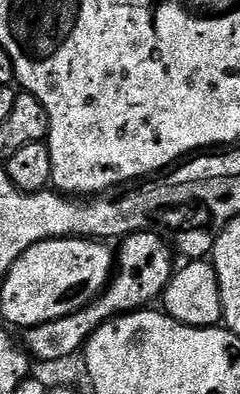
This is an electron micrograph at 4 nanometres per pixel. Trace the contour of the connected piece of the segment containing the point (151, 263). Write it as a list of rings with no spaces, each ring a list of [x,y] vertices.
[[[155,232],[130,233],[120,245],[121,250],[118,248],[115,253],[113,276],[109,278],[105,292],[97,300],[90,301],[77,313],[24,330],[23,345],[30,358],[38,357],[41,361],[65,361],[76,353],[78,356],[84,350],[85,342],[105,322],[112,321],[123,313],[135,313],[152,306],[154,304],[152,301],[156,297],[158,300],[164,294],[175,272],[175,264],[173,265],[175,253],[170,242]]]

